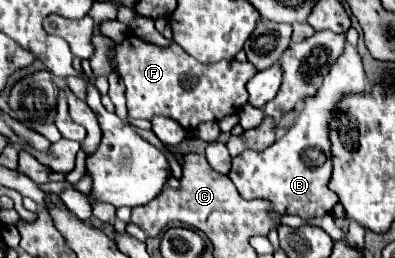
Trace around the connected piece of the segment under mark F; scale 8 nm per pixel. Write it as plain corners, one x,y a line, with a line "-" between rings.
126,37
116,45
116,73
126,85
130,117
148,119
152,115
164,115
192,131
204,121
220,121
244,107
248,97
248,93
244,93
244,83
248,83
258,69
248,61
240,63
236,59
204,65
188,57
176,43
156,47
138,37

